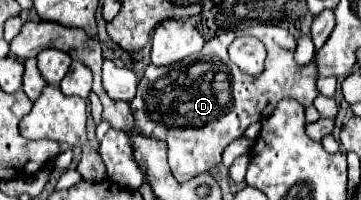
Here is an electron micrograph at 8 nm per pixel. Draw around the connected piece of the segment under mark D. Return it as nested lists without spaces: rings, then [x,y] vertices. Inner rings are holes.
[[[257,23],[251,29],[245,29],[239,33],[234,33],[229,29],[224,30],[221,34],[213,37],[211,41],[207,41],[199,55],[189,55],[187,59],[183,59],[179,63],[173,63],[167,67],[147,65],[143,79],[137,85],[137,95],[129,103],[133,119],[135,119],[133,131],[137,131],[143,137],[153,137],[153,139],[167,143],[169,167],[177,181],[183,183],[183,181],[189,181],[189,179],[205,173],[205,171],[211,171],[217,163],[221,163],[223,149],[231,141],[239,139],[251,123],[263,121],[267,115],[271,115],[271,111],[277,107],[277,103],[283,97],[293,97],[299,103],[303,103],[305,107],[313,105],[315,97],[319,95],[315,59],[309,61],[305,67],[297,65],[293,59],[295,47],[297,47],[295,37],[291,33],[287,33],[285,29],[281,29],[279,25]],[[239,35],[253,35],[253,37],[261,39],[263,45],[267,47],[267,67],[257,77],[249,77],[243,71],[239,71],[239,67],[233,67],[233,63],[227,55],[229,43]]]

